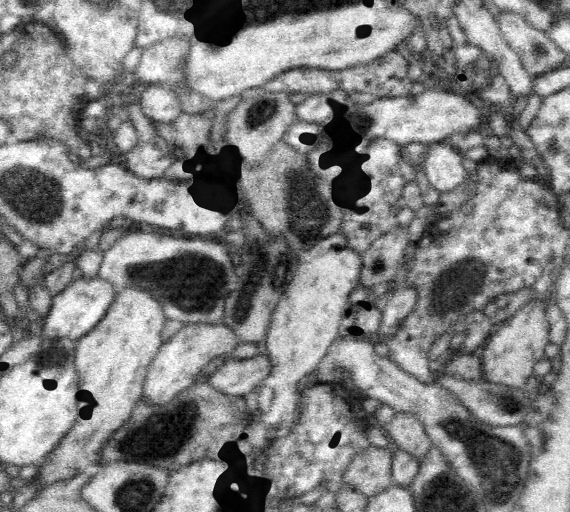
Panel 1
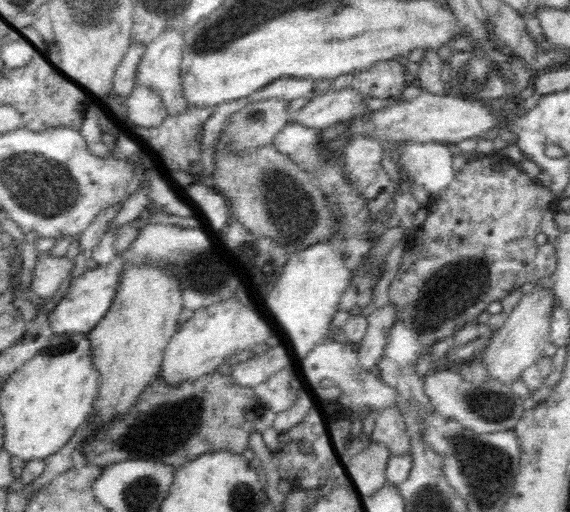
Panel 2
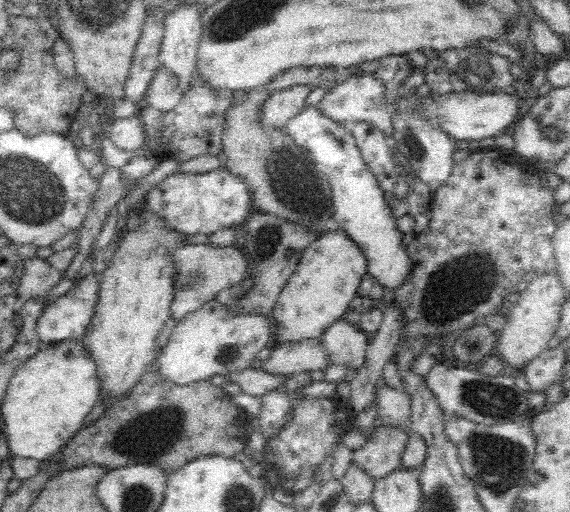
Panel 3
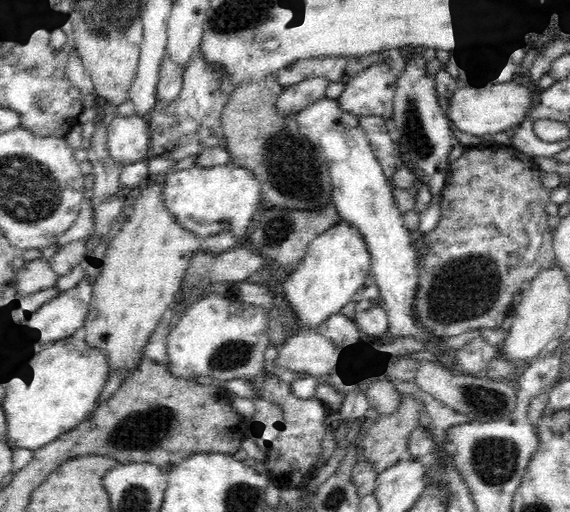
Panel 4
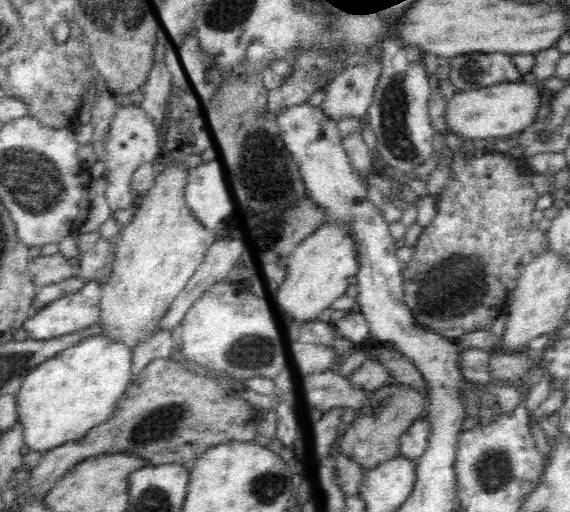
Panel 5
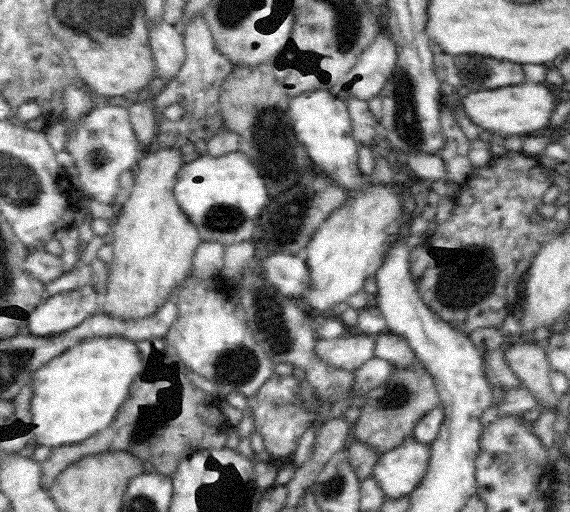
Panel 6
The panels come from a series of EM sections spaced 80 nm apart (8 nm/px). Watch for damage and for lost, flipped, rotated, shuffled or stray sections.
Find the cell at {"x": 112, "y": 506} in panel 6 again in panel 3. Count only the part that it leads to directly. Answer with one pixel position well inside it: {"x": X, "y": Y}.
{"x": 69, "y": 510}

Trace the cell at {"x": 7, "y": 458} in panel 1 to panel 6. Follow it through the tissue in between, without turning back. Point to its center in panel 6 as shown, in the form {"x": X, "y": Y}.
{"x": 84, "y": 389}

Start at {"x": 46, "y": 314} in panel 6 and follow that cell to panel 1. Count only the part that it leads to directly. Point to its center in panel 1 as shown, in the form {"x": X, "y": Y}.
{"x": 85, "y": 302}

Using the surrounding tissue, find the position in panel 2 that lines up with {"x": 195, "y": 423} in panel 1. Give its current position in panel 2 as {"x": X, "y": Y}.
{"x": 205, "y": 416}

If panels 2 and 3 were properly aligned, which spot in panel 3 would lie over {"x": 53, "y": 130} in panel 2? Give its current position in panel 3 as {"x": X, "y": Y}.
{"x": 43, "y": 138}

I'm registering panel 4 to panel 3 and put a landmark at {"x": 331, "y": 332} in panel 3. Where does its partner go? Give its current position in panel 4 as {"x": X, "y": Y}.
{"x": 331, "y": 330}

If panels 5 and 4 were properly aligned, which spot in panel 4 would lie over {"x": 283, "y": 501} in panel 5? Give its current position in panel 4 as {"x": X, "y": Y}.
{"x": 259, "y": 511}

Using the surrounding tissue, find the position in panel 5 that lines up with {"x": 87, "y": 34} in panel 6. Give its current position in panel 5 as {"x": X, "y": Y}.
{"x": 109, "y": 29}

